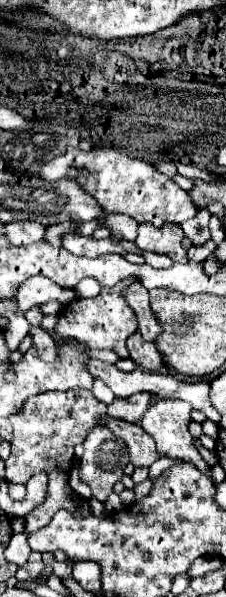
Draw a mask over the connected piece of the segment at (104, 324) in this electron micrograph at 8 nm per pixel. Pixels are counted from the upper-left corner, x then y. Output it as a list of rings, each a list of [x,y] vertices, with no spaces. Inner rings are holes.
[[[127,277],[127,279],[119,281],[119,285],[113,285],[109,289],[103,287],[97,297],[91,297],[91,299],[79,297],[79,299],[73,299],[71,303],[67,303],[63,307],[63,311],[59,313],[59,323],[55,325],[55,335],[73,339],[73,341],[85,345],[87,349],[111,349],[119,357],[127,357],[125,341],[129,335],[137,333],[139,329],[137,329],[137,317],[121,293],[125,287],[129,287],[135,281],[141,281],[141,279]]]

